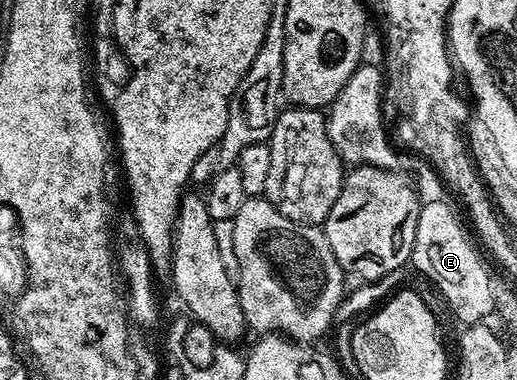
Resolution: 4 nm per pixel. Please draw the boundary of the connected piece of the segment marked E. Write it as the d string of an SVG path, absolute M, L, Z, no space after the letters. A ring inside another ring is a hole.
M430 200L427 204L425 201L418 210L412 268L423 272L438 287L439 294L446 299L455 318L463 320L461 323L469 326L482 322L493 312L496 292L490 289L490 276L486 273L487 261L483 253L473 243L470 245L466 241L468 228L463 221L462 224L458 221L457 214L444 201Z

